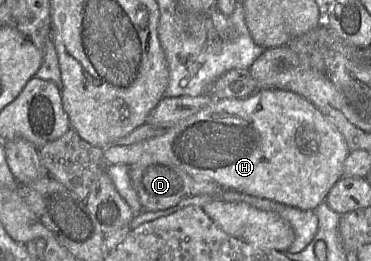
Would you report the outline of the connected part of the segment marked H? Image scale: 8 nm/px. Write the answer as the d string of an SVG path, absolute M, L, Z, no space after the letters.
M280 89L257 90L254 94L245 98L215 99L209 106L204 107L191 116L179 121L177 124L167 129L162 135L131 145L111 145L103 149L105 165L106 163L127 166L131 166L137 162L163 163L183 170L197 181L213 182L226 190L234 190L298 209L310 210L314 210L319 204L324 202L330 189L343 177L344 162L349 153L350 149L348 148L343 135L314 104L298 94Z

